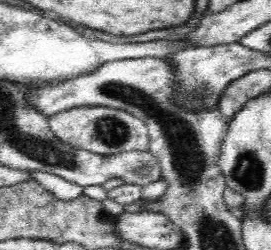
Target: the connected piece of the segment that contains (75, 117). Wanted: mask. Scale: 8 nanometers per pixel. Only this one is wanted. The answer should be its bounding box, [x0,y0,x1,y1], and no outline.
[48,107,149,155]

